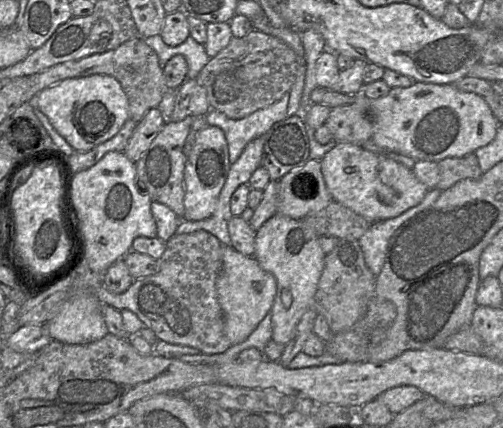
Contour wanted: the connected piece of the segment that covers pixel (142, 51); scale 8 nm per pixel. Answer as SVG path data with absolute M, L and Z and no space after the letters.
M143 37L130 39L119 47L101 54L94 54L76 61L67 61L29 76L30 88L24 93L24 102L33 102L43 89L58 84L65 79L90 75L109 75L121 85L127 96L129 118L138 123L152 108L157 108L168 91L163 67L156 52L146 44Z

